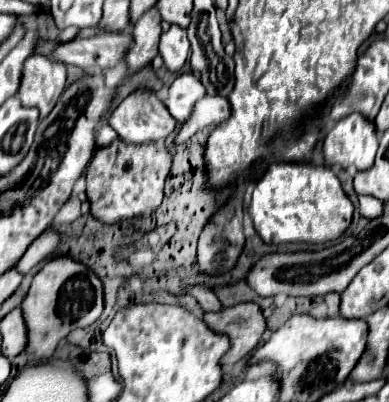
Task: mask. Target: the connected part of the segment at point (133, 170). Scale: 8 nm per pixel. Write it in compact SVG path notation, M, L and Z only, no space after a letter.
M114 139L110 145L100 147L86 169L86 193L92 205L92 215L104 223L118 223L122 219L146 213L146 209L156 209L162 201L162 189L168 171L170 155L154 143L130 145Z

